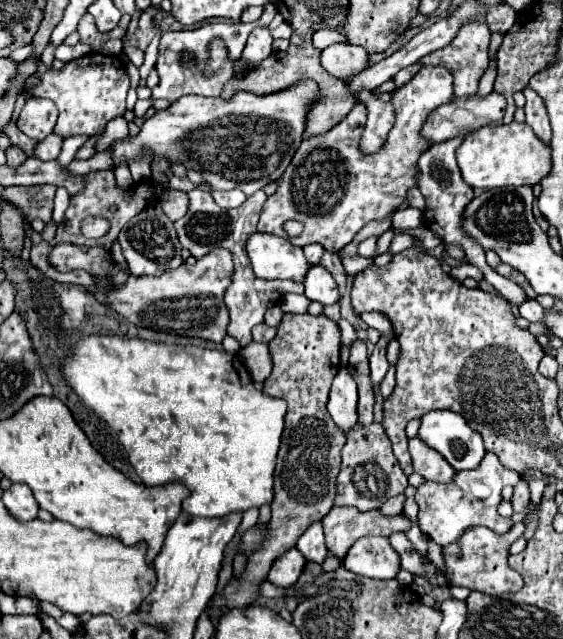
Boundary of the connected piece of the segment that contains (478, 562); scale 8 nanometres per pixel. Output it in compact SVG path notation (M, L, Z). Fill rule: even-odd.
M516 524L514 530L510 530L510 534L494 534L492 530L480 526L476 526L476 530L466 530L466 534L458 542L444 548L444 560L450 584L478 590L490 596L498 596L504 592L518 592L524 586L524 582L522 576L508 566L508 548L522 534L524 534L524 524Z

